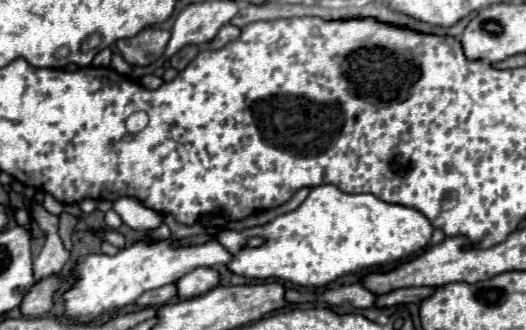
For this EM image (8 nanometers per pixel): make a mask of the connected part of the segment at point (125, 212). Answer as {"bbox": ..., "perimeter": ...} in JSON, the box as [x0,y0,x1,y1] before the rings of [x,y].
{"bbox":[113,197,163,231],"perimeter":[[[121,197],[113,201],[115,213],[123,219],[125,225],[129,225],[135,231],[153,231],[163,223],[163,215],[153,211],[151,207],[143,205],[135,197]]]}

